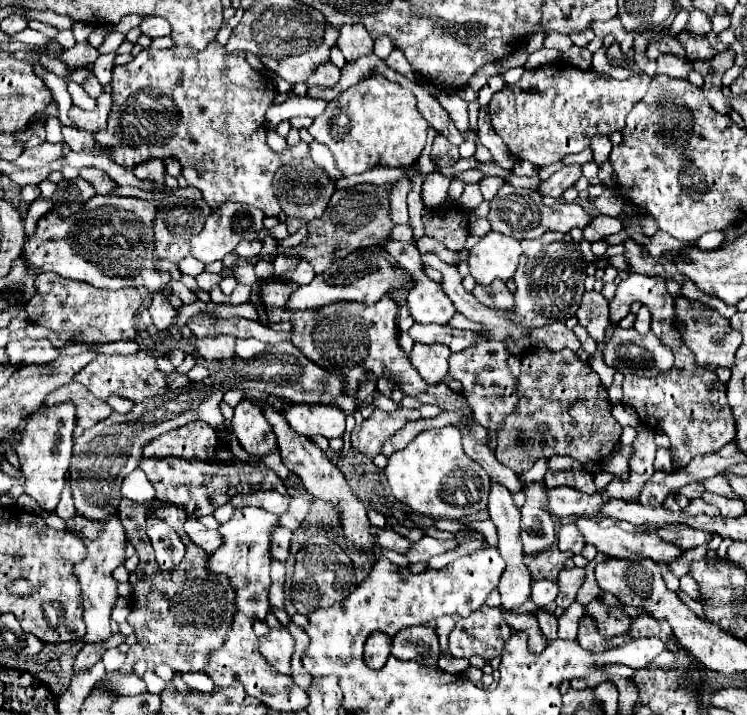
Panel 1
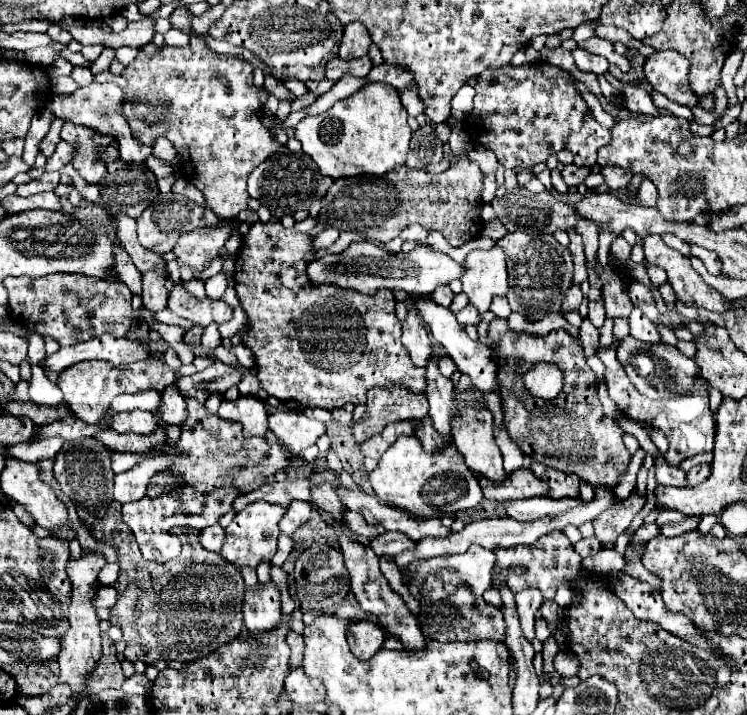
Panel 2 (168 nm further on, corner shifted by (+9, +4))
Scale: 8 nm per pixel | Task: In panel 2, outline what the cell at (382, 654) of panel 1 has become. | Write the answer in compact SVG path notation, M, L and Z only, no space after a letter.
M352 620L346 628L346 640L352 654L360 660L372 658L384 642L384 630L372 620Z

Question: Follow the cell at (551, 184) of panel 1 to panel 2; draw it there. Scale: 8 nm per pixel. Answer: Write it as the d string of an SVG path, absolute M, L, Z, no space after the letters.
M568 164L562 170L562 176L568 186L580 186L588 178L588 174L590 174L590 168L576 168L574 164Z

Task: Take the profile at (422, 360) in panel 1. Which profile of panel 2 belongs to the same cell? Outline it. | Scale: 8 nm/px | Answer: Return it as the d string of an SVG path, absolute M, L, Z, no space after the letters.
M408 310L402 322L402 344L408 348L410 358L418 368L428 364L428 360L432 358L432 344L428 332L416 310Z

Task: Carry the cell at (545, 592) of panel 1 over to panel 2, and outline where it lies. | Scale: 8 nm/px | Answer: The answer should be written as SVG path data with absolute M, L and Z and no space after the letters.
M526 590L526 592L518 592L516 594L516 610L518 610L518 618L520 618L520 628L526 636L526 640L534 640L534 620L536 620L536 612L542 606L542 596L536 590Z

